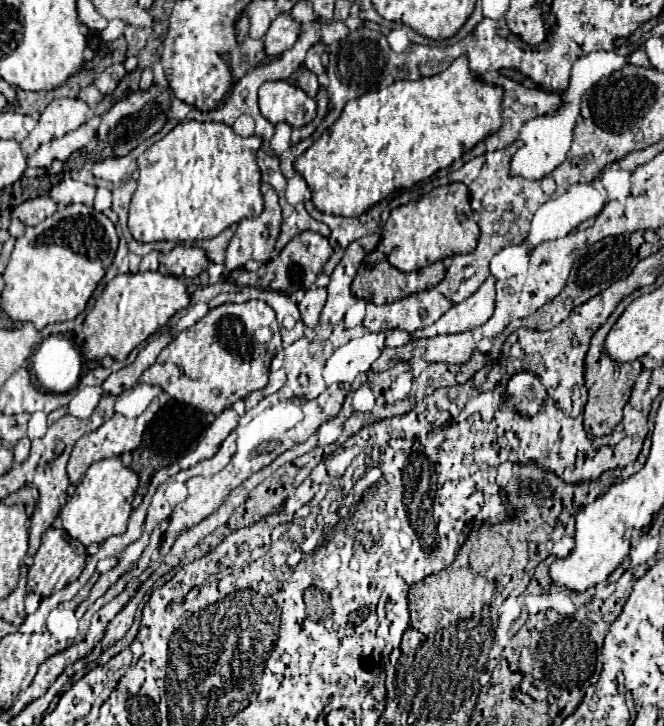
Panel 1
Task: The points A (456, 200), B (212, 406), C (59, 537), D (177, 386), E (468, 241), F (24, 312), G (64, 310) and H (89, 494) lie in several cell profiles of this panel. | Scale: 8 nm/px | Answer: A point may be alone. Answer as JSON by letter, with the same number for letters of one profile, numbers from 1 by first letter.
{"A":1,"B":2,"C":3,"D":2,"E":1,"F":4,"G":4,"H":5}

